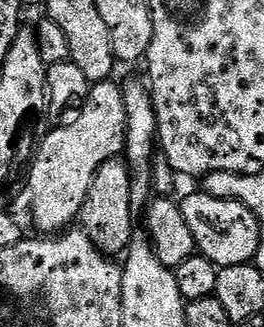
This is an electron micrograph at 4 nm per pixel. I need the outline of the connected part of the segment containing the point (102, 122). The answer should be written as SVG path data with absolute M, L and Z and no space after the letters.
M113 79L102 80L93 85L81 112L69 122L59 123L50 133L41 137L28 169L28 192L30 188L30 208L34 211L34 224L42 234L61 234L79 219L84 198L88 198L88 186L96 170L109 160L121 157L126 150L126 115L124 114L124 94Z

